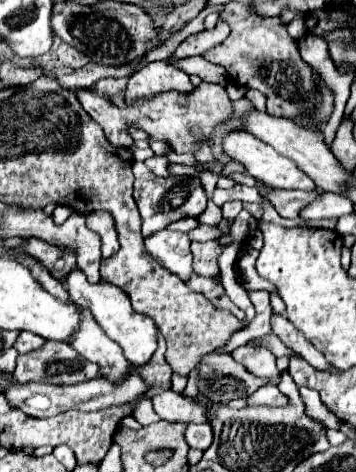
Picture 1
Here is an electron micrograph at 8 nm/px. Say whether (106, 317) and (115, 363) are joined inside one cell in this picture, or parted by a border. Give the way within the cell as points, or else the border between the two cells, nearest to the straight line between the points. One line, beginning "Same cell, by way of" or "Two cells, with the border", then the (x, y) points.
Two cells, with the border (80, 306), (86, 307), (91, 311), (97, 325), (103, 329), (109, 336), (109, 339), (112, 339), (121, 347), (130, 365)

